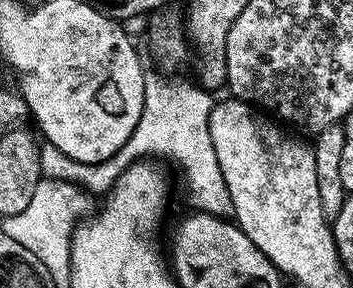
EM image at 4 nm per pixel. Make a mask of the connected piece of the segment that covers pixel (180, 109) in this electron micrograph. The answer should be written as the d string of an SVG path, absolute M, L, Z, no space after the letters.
M150 74L145 81L145 100L139 125L117 152L107 157L107 161L80 163L55 149L55 145L45 143L41 149L42 176L75 183L84 187L90 195L101 197L112 192L119 177L131 164L148 160L150 157L154 160L166 159L181 170L185 187L193 194L193 203L197 206L194 208L198 212L229 219L233 214L231 193L227 189L227 181L223 181L223 169L219 169L219 157L215 157L215 145L211 145L209 128L215 99L214 96L209 96L212 94L206 88L193 83L164 83L159 76Z

